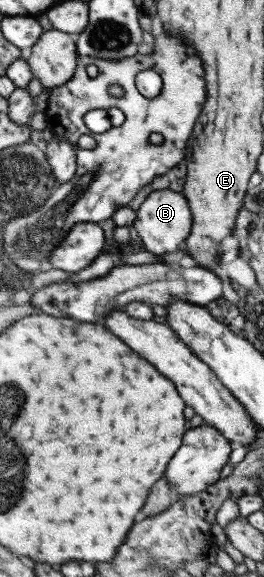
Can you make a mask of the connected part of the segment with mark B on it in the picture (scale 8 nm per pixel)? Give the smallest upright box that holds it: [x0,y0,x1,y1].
[132,188,191,255]

